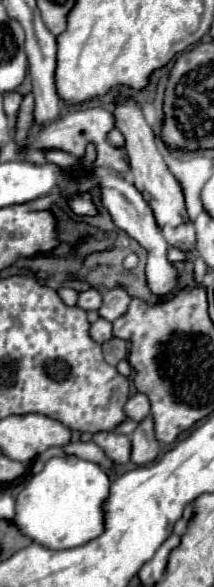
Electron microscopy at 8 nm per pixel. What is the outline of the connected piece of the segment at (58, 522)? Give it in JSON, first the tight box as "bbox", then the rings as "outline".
{"bbox":[16,455,110,549],"outline":[[[74,455],[50,459],[38,475],[26,483],[16,497],[18,529],[32,541],[50,549],[78,547],[102,533],[102,503],[108,497],[110,481],[100,465]]]}

